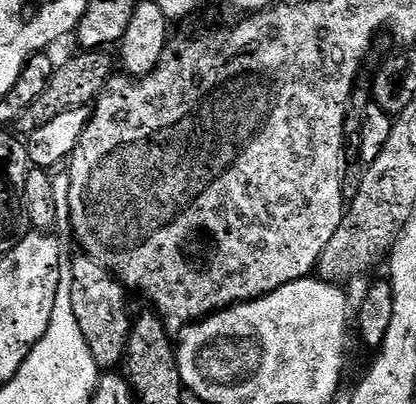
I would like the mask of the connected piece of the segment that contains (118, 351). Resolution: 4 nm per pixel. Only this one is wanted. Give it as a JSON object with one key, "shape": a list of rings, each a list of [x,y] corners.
{"shape":[[[79,257],[70,263],[70,300],[74,303],[74,317],[78,319],[78,328],[82,328],[82,336],[86,336],[90,356],[94,356],[97,366],[119,367],[128,350],[128,337],[134,321],[133,315],[128,315],[129,295],[124,283],[119,282],[105,266],[98,264],[93,258]]]}

